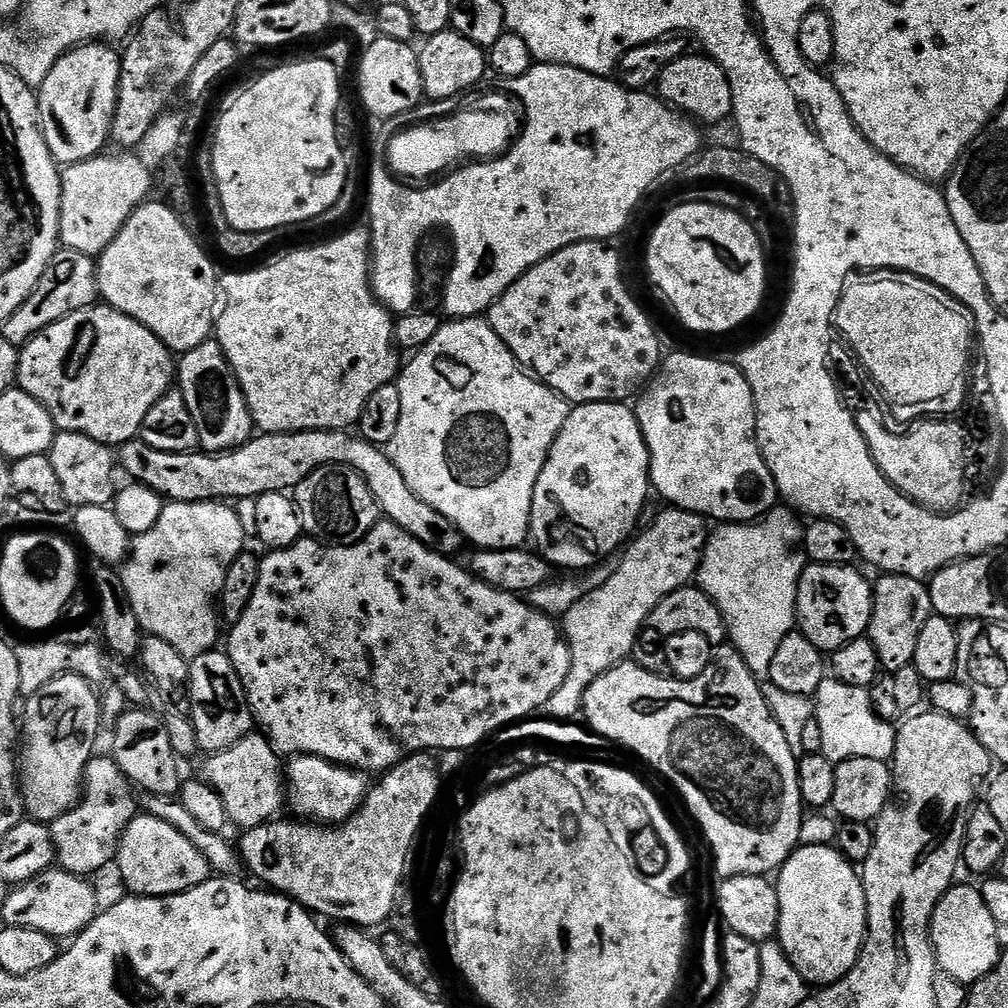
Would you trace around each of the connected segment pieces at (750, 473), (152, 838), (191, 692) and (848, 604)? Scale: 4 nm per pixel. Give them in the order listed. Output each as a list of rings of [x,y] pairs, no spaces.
[[[672,352],[669,356],[667,353],[639,400],[640,405],[635,405],[634,411],[644,431],[648,453],[652,455],[650,484],[668,499],[671,507],[686,508],[730,524],[747,524],[777,507],[781,499],[779,487],[756,440],[755,396],[750,382],[735,363],[695,356],[692,352]]]
[[[138,814],[128,823],[120,844],[116,848],[115,867],[120,867],[120,876],[127,890],[134,896],[173,896],[190,890],[194,886],[206,883],[210,878],[210,869],[202,853],[190,841],[174,830],[166,822],[153,816]]]
[[[213,650],[191,661],[187,699],[190,704],[192,700],[190,719],[196,735],[196,746],[201,753],[204,751],[204,754],[211,754],[226,750],[253,731],[252,711],[248,708],[240,678],[236,675],[227,651]]]
[[[809,563],[800,575],[796,599],[798,628],[825,653],[831,654],[846,642],[865,635],[872,620],[874,584],[856,570],[843,564]]]

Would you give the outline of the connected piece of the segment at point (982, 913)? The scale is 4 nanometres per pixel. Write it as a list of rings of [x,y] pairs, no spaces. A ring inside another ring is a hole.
[[[953,886],[941,898],[932,915],[932,948],[936,952],[939,971],[950,974],[950,978],[958,978],[958,982],[969,986],[986,979],[996,969],[996,964],[1002,955],[999,924],[997,924],[994,914],[990,914],[990,909],[986,907],[979,887],[959,888],[959,886]]]

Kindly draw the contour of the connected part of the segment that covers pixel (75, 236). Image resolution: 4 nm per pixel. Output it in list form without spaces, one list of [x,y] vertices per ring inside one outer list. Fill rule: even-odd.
[[[132,150],[105,151],[89,160],[67,165],[60,177],[60,242],[63,247],[78,250],[93,258],[99,257],[106,246],[122,230],[132,213],[149,199],[148,191],[154,188],[154,172],[151,172]]]

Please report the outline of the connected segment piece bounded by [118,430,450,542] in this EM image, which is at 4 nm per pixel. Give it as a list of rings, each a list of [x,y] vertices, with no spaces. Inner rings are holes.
[[[317,430],[315,432],[265,432],[253,435],[242,446],[232,448],[229,452],[205,452],[193,450],[191,452],[167,452],[154,450],[154,446],[144,443],[137,438],[127,440],[119,445],[118,464],[125,477],[133,481],[150,486],[159,496],[168,502],[224,502],[232,500],[248,500],[270,494],[271,492],[288,492],[295,490],[315,468],[321,464],[349,464],[357,468],[364,479],[372,487],[376,501],[380,505],[383,515],[393,524],[402,527],[425,542],[431,541],[432,528],[449,527],[450,521],[443,516],[434,506],[428,504],[423,497],[418,495],[404,479],[402,470],[393,462],[391,455],[381,445],[372,444],[363,435],[351,436],[348,430]]]

